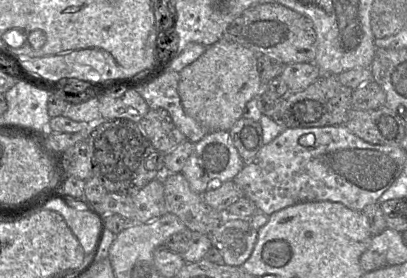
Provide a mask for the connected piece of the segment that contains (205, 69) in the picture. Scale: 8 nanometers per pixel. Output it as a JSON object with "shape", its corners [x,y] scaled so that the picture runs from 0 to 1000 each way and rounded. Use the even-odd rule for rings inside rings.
{"shape":[[[548,137],[506,169],[486,212],[440,263],[437,335],[452,399],[509,471],[560,471],[595,421],[607,367],[644,331],[631,194]]]}

